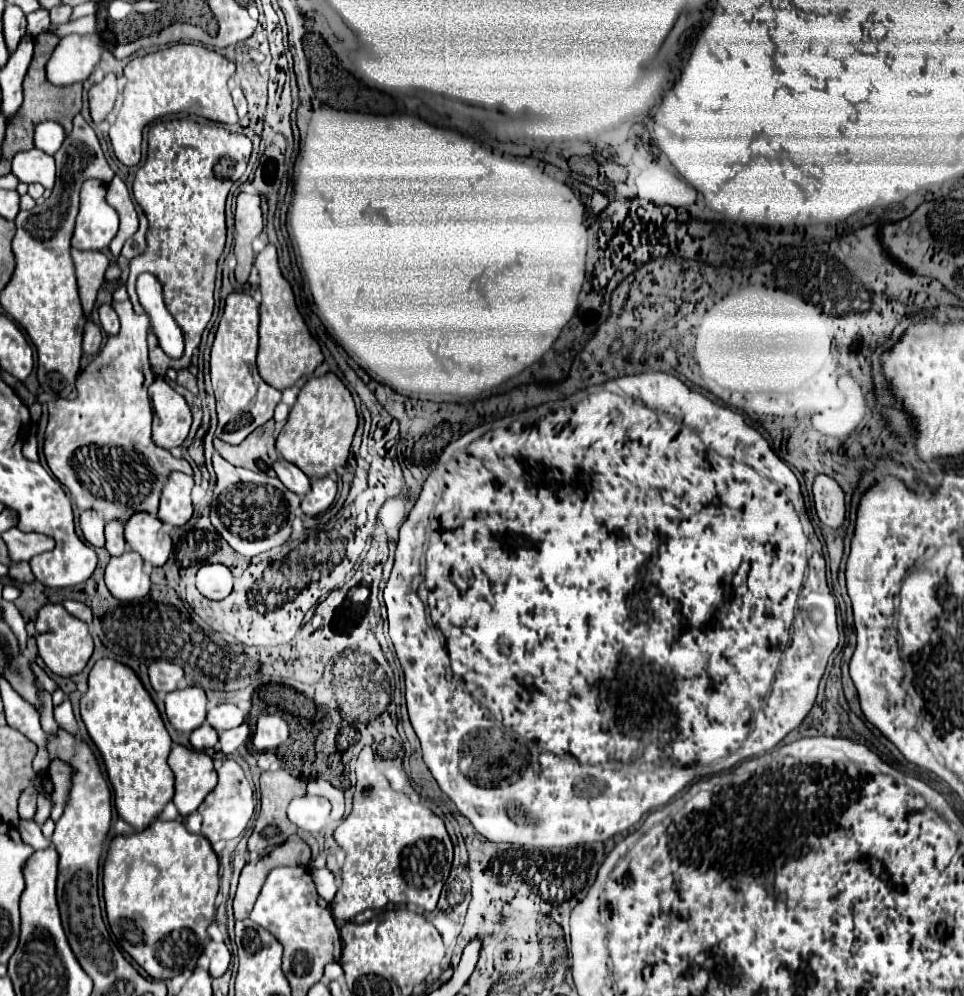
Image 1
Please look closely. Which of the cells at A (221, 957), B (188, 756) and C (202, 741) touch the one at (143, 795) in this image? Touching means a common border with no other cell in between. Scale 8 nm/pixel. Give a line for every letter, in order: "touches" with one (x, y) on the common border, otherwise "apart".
A: apart
B: touches (171, 770)
C: apart

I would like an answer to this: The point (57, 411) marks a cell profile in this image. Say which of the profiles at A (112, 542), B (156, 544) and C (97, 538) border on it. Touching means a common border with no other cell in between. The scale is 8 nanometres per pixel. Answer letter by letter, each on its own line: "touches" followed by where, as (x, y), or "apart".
A: touches (116, 518)
B: touches (140, 511)
C: touches (96, 511)

